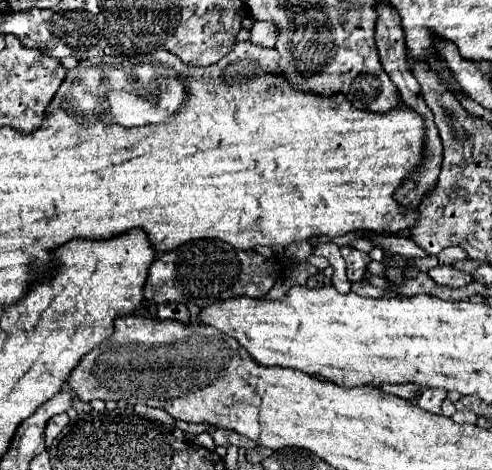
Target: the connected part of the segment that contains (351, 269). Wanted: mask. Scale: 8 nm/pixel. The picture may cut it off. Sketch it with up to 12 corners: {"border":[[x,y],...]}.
{"border":[[341,247],[349,281],[361,281],[371,261],[367,253]]}

